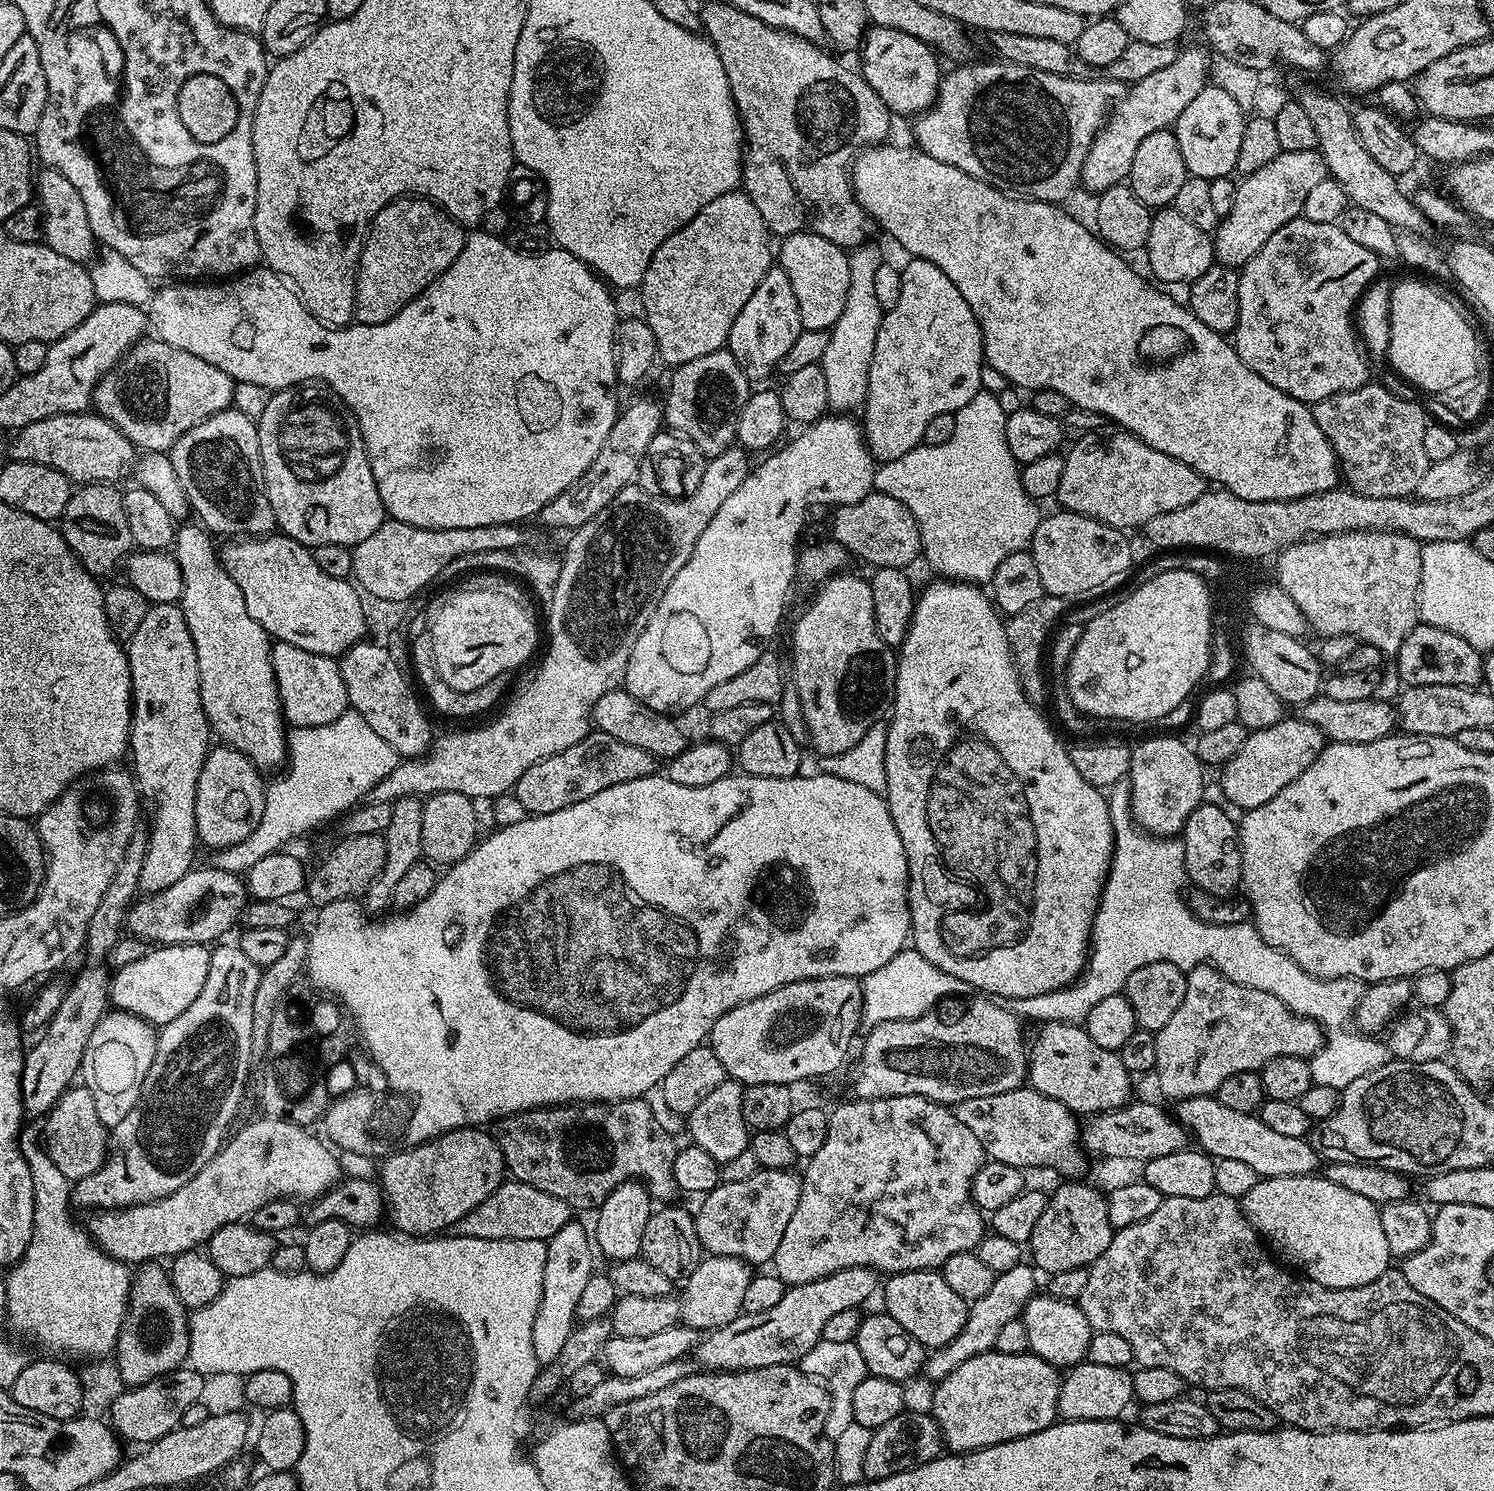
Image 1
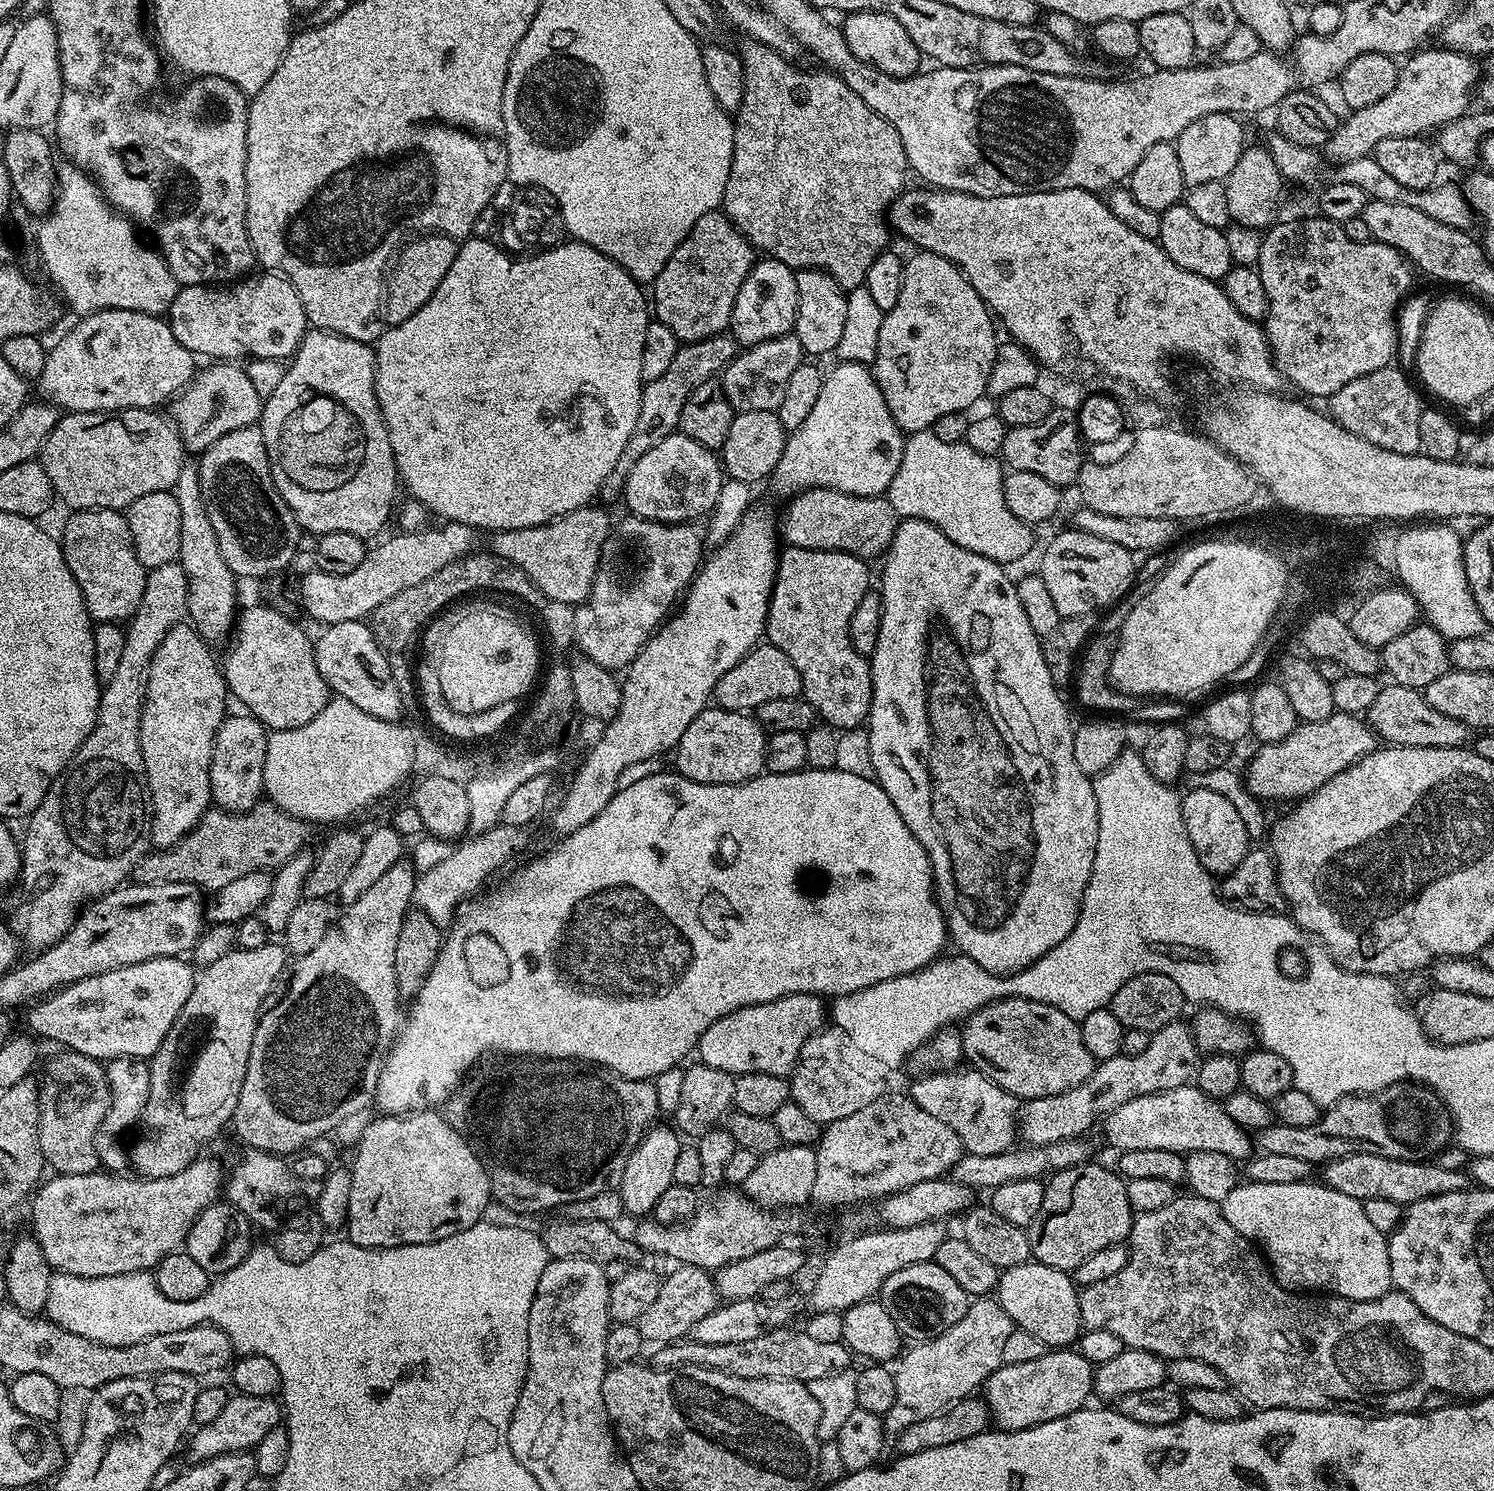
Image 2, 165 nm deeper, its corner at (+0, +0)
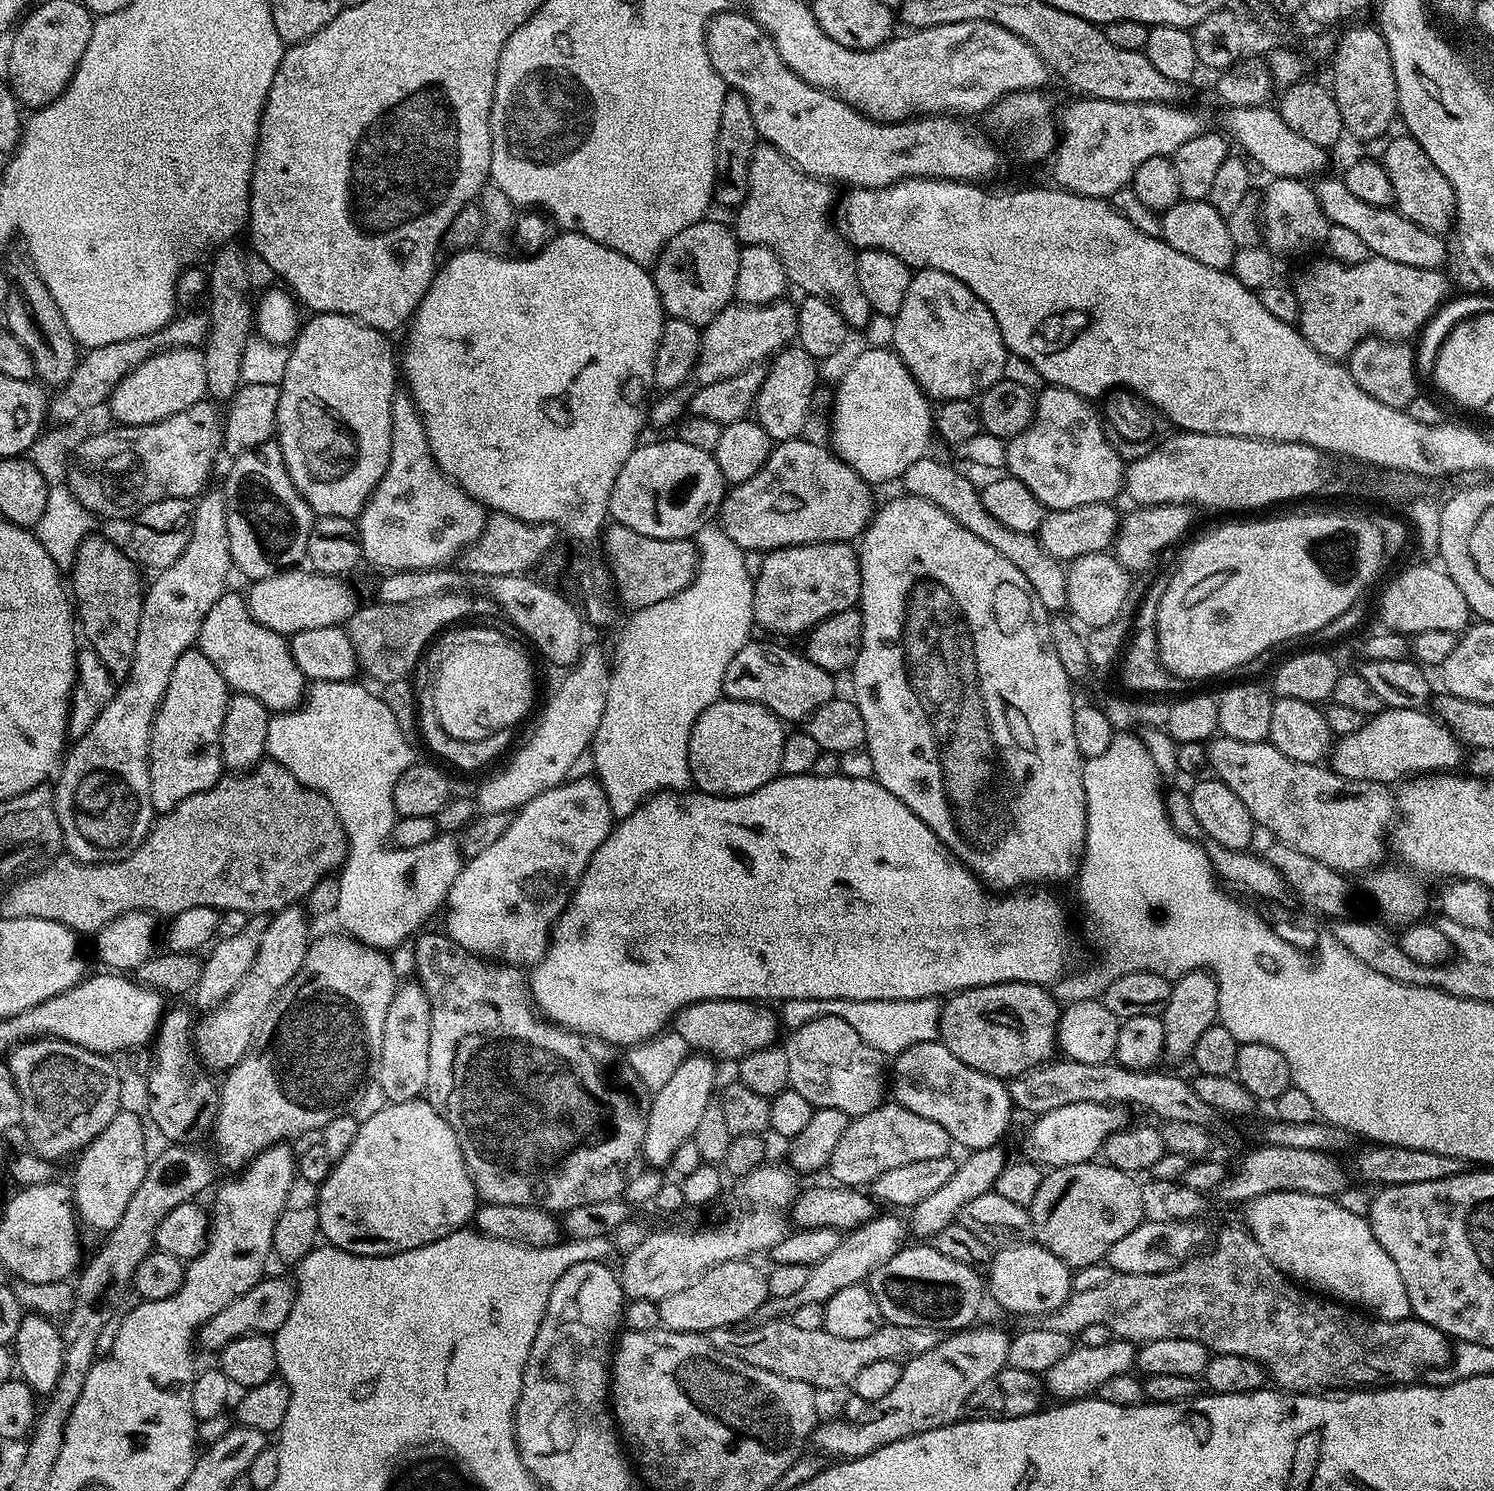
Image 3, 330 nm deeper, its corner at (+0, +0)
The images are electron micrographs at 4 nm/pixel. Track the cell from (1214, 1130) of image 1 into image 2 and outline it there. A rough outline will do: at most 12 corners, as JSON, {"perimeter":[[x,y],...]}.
{"perimeter":[[1192,1082],[1103,1121],[1117,1153],[1215,1150],[1244,1162],[1248,1129]]}

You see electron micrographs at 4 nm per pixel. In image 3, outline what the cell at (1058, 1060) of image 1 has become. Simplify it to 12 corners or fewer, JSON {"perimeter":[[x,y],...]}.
{"perimeter":[[1043,984],[943,1001],[939,1043],[1011,1081],[1057,1051],[1061,1005]]}

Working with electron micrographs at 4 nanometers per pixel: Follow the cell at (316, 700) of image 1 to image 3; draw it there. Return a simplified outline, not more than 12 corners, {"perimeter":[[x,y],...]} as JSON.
{"perimeter":[[225,591],[198,651],[269,713],[300,707],[291,643]]}

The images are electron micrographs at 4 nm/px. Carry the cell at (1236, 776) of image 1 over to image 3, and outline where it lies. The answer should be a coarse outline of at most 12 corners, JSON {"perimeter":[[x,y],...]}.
{"perimeter":[[1385,707],[1333,743],[1330,767],[1392,786],[1459,769],[1431,711]]}

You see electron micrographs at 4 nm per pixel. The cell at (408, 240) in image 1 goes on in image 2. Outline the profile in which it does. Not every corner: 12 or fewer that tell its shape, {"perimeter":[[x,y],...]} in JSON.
{"perimeter":[[420,234],[403,245],[382,316],[406,322],[426,306],[457,241]]}

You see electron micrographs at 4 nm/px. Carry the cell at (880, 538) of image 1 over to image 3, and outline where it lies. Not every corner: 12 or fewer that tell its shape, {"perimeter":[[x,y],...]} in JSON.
{"perimeter":[[779,441],[718,523],[745,553],[859,541],[873,489],[825,445]]}

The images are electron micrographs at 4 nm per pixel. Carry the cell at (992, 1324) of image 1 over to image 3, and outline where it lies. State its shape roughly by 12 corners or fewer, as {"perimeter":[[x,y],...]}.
{"perimeter":[[1009,1333],[945,1335],[903,1365],[855,1426],[817,1423],[811,1447],[857,1460],[956,1423],[1001,1372]]}

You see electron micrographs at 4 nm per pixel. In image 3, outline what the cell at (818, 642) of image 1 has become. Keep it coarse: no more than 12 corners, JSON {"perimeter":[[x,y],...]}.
{"perimeter":[[775,548],[753,621],[800,636],[860,602],[857,549]]}

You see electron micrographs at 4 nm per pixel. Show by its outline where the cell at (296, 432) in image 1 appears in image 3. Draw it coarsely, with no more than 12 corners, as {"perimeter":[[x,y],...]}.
{"perimeter":[[303,321],[275,439],[316,516],[356,520],[390,462],[398,356]]}

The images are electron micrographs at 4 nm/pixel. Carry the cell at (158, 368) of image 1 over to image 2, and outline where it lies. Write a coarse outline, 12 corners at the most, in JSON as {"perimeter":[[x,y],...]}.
{"perimeter":[[239,363],[201,367],[170,404],[185,449],[205,452],[264,408]]}

